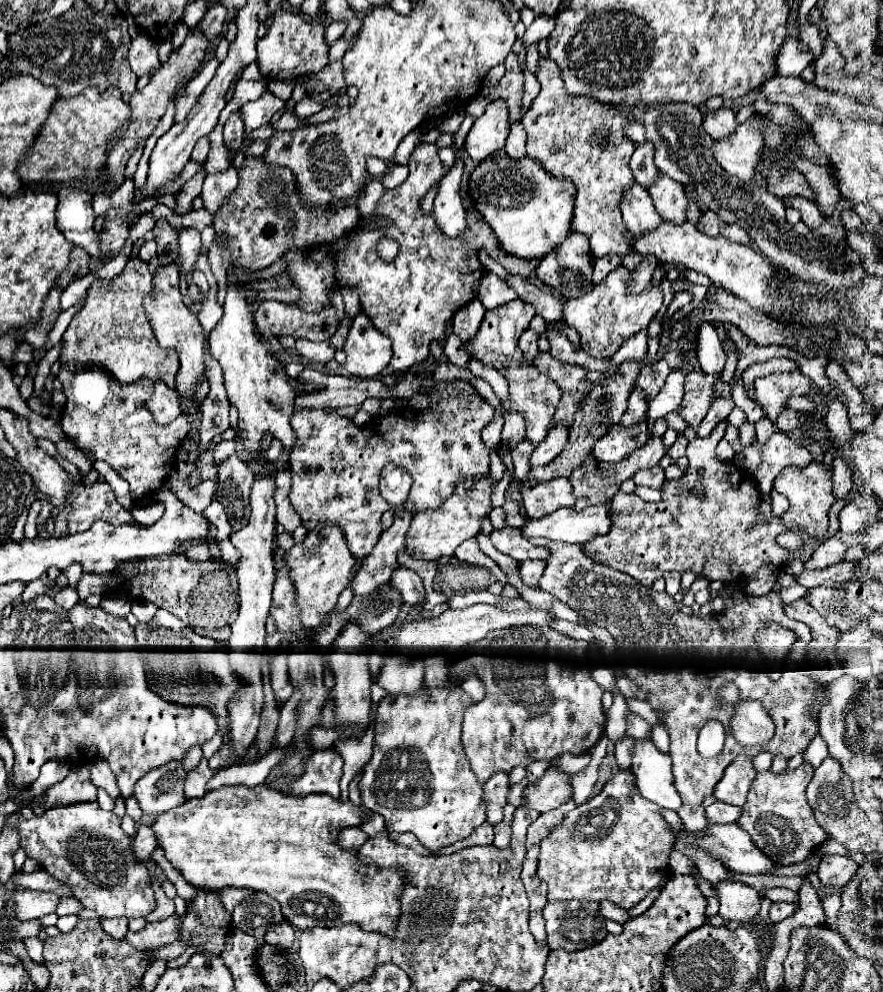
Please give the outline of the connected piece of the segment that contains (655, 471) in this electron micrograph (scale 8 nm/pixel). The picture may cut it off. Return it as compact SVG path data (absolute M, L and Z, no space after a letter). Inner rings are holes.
M654 466L654 468L646 468L646 470L638 470L632 478L636 484L640 486L648 486L648 488L660 488L662 482L666 480L664 476L664 470L660 466Z

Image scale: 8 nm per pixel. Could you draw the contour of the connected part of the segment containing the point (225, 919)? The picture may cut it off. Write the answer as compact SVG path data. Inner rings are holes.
M198 890L196 900L190 902L194 910L184 916L182 936L200 946L200 952L220 954L226 934L230 932L230 912L220 904L218 896L208 890Z

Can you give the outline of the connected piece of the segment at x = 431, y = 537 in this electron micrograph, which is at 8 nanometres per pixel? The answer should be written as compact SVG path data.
M490 474L484 478L464 478L454 488L452 496L438 508L438 510L426 510L422 514L412 516L412 524L406 536L406 546L414 548L416 558L420 560L436 560L442 556L452 556L454 550L468 538L474 538L480 532L482 520L490 516L492 502L490 496L494 492L496 484L492 482Z

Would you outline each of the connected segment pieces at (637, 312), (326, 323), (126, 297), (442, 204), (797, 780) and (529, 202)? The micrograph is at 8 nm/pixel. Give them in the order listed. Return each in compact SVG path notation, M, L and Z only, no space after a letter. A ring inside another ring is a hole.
M624 266L614 268L600 284L596 284L588 294L580 298L572 298L564 304L564 322L578 330L582 342L586 342L586 350L594 354L594 358L610 358L624 340L634 336L636 332L648 328L650 320L662 308L664 294L660 284L648 284L638 294L628 294L626 288L632 284L630 270Z
M264 300L258 310L254 312L254 324L258 326L258 332L262 336L284 336L290 334L294 338L306 338L306 340L330 340L336 332L338 318L336 318L336 308L334 306L324 306L320 312L306 312L296 304L286 304L286 302L274 302L274 300Z
M134 258L126 264L122 274L112 280L102 280L98 292L96 288L92 290L94 294L90 292L86 296L84 308L72 318L68 330L64 332L60 364L70 372L98 366L104 368L120 384L134 384L138 380L150 378L154 382L160 380L168 386L174 386L178 372L178 354L174 354L174 350L164 350L158 344L142 306L144 298L154 290L148 264L140 258Z
M456 148L456 162L450 172L440 180L440 190L434 200L434 220L438 228L450 238L458 238L466 232L466 206L460 198L462 170L462 148Z
M802 762L796 770L784 770L780 774L772 770L760 772L748 794L748 802L742 806L742 816L738 818L738 826L750 834L754 844L782 866L806 860L828 836L814 820L814 814L804 798L804 790L812 780L812 774L814 768L808 762Z
M502 152L502 154L494 154L494 156L482 160L470 176L468 196L474 198L474 208L482 214L482 218L494 230L502 250L506 250L512 256L538 260L538 258L546 256L554 246L558 246L558 242L562 242L562 238L566 238L566 234L570 232L570 218L572 218L572 210L574 210L572 182L546 174L546 170L542 170L542 166L528 156L522 158L520 162L514 162L508 158L506 152Z

